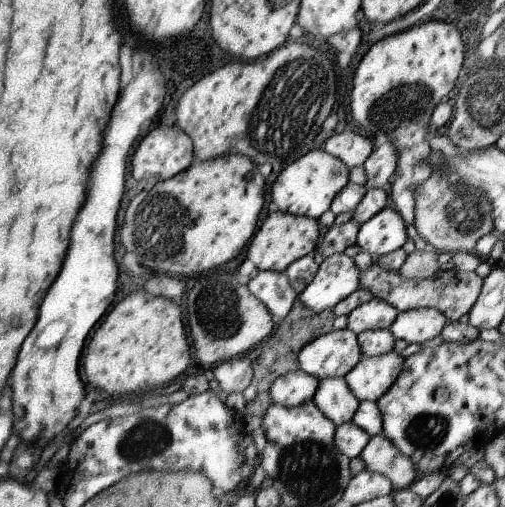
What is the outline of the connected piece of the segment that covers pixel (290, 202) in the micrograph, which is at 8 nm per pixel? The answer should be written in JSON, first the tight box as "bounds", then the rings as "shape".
{"bounds":[271,146,349,220],"shape":[[[317,146],[281,171],[277,183],[273,183],[271,187],[271,201],[283,213],[319,220],[319,217],[330,209],[333,199],[347,183],[349,183],[347,165]]]}

